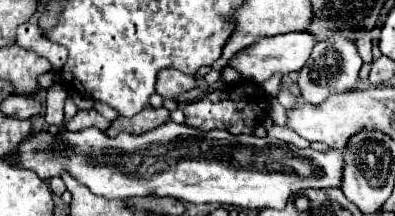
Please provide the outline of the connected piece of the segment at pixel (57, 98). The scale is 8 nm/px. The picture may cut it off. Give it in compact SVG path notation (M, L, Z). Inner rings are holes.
M54 83L46 93L46 121L54 123L58 127L64 127L64 101L68 97L68 91Z

